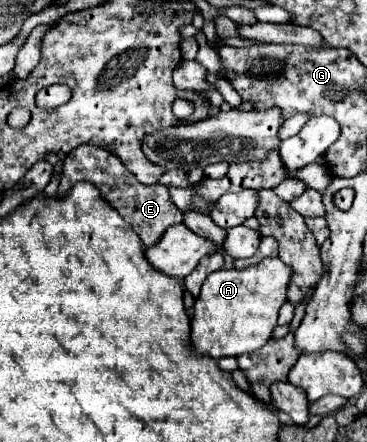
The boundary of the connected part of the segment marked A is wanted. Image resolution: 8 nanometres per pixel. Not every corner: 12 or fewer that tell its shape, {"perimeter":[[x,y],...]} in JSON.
{"perimeter":[[279,258],[213,272],[191,344],[215,360],[263,348],[293,270]]}

